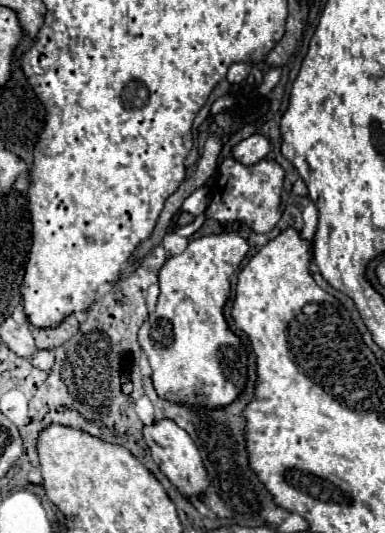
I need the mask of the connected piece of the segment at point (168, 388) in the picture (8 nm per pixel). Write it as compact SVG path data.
M222 233L190 241L184 253L162 265L156 309L138 331L138 343L154 371L152 381L160 399L186 407L224 409L244 391L248 351L228 327L224 305L230 297L230 277L246 253L248 243L238 233Z

